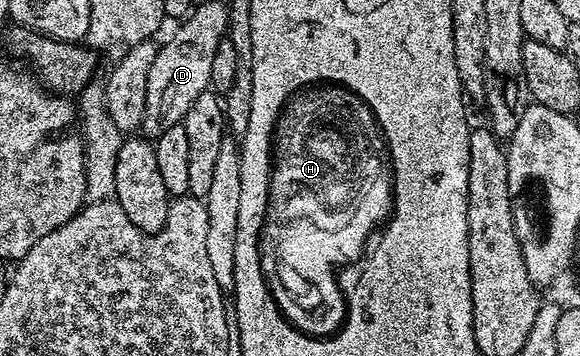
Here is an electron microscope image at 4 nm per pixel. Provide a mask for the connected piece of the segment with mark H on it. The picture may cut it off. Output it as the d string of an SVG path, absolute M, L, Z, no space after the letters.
M345 83L345 103L333 103L333 115L329 115L329 111L301 111L297 103L290 103L289 100L285 102L280 115L277 116L277 126L273 132L271 159L275 166L269 177L269 213L261 230L261 268L265 274L265 284L273 294L273 300L276 301L281 314L298 331L314 337L332 336L340 331L347 310L345 295L339 282L339 269L361 258L371 239L365 234L365 227L376 228L382 221L388 220L393 210L393 170L397 167L397 159L393 159L393 143L389 143L389 131L385 131L385 123L381 123L377 107L373 107L373 103L369 103L369 99L365 99L365 95L361 95L361 91L353 87L353 83Z

